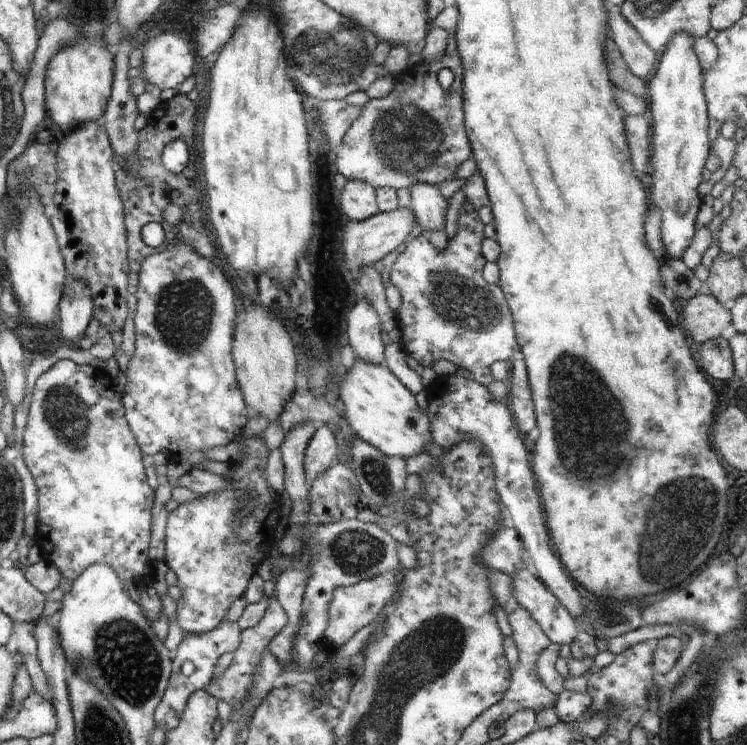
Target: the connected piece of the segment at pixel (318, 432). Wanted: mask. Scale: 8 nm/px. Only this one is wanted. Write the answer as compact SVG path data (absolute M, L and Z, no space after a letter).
M319 424L305 450L303 462L305 479L309 484L339 462L336 458L338 448L335 431L327 424Z

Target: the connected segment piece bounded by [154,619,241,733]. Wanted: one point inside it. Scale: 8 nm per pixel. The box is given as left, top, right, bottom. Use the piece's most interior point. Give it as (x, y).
(193, 663)

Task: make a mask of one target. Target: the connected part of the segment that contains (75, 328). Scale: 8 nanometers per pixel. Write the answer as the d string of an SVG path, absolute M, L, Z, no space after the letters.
M67 278L63 297L58 305L58 316L60 316L60 338L64 338L68 343L67 346L76 347L75 340L80 338L89 325L90 319L93 317L93 300L91 290L82 279Z

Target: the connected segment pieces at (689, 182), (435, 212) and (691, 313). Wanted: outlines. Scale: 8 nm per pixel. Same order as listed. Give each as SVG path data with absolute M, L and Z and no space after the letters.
M676 33L672 36L660 54L654 75L647 80L647 116L652 122L649 169L653 175L652 187L647 192L651 207L658 206L662 212L661 236L667 260L681 259L695 235L694 223L702 198L698 186L703 181L702 170L706 158L712 153L703 70L694 50L695 38L690 33Z
M416 183L409 186L410 208L423 231L444 230L447 200L438 186L430 183Z
M696 295L684 308L681 326L699 343L728 334L730 311L712 295Z

